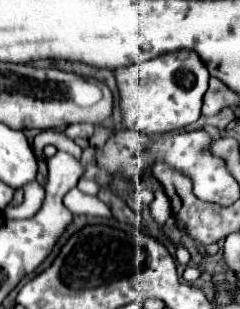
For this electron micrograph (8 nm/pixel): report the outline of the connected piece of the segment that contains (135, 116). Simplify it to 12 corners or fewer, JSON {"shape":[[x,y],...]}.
{"shape":[[194,51],[114,71],[124,125],[154,135],[202,115]]}

